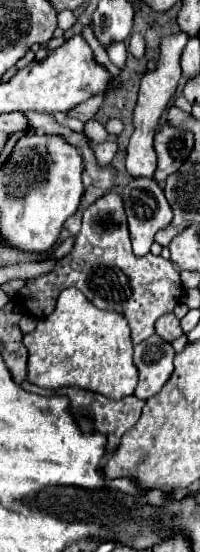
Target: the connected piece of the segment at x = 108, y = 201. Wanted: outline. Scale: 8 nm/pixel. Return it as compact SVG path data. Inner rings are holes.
M116 190L106 192L84 210L82 230L76 234L70 254L58 260L52 272L26 280L16 300L30 316L44 318L54 312L58 294L70 286L82 290L96 308L124 314L130 324L130 338L134 344L154 334L154 322L160 316L172 312L184 292L180 270L172 262L154 254L140 258L132 254L122 196Z

